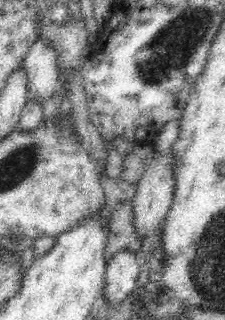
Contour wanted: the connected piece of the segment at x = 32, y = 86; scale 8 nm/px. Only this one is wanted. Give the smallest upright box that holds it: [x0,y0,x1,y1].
[23,38,59,101]

